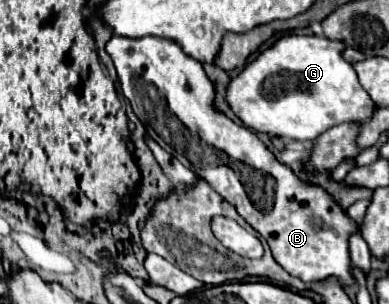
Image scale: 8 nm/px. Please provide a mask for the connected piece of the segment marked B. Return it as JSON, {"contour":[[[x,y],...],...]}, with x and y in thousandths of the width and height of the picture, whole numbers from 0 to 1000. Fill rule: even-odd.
{"contour":[[[288,118],[272,145],[272,171],[293,197],[314,309],[334,329],[339,362],[370,408],[380,447],[396,454],[427,500],[447,507],[504,579],[524,586],[576,658],[607,678],[612,704],[689,789],[704,855],[730,888],[776,914],[781,928],[828,921],[843,908],[864,908],[879,941],[905,928],[895,895],[895,783],[915,757],[910,730],[828,618],[771,599],[740,546],[720,539],[648,428],[612,414],[586,382],[545,355],[550,276],[535,263],[509,197],[473,184],[473,171],[463,171],[463,145],[442,145],[442,132],[411,132],[406,118],[370,118],[350,132]]]}

